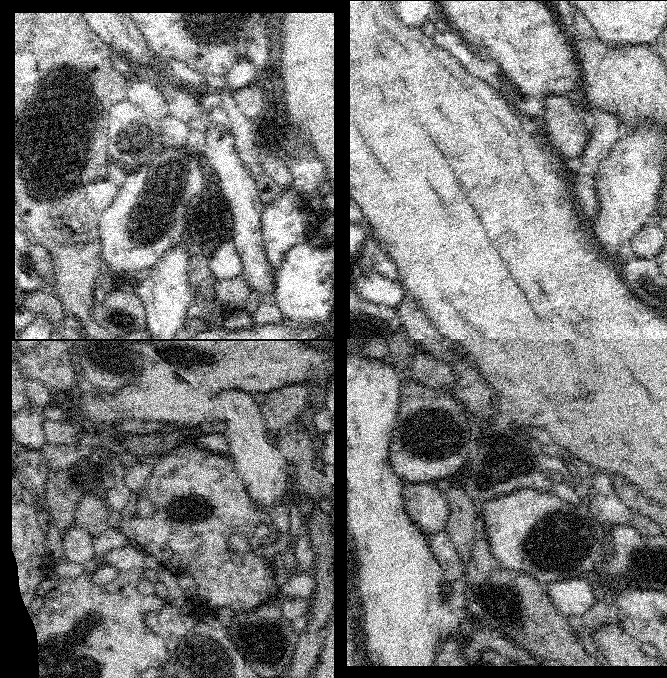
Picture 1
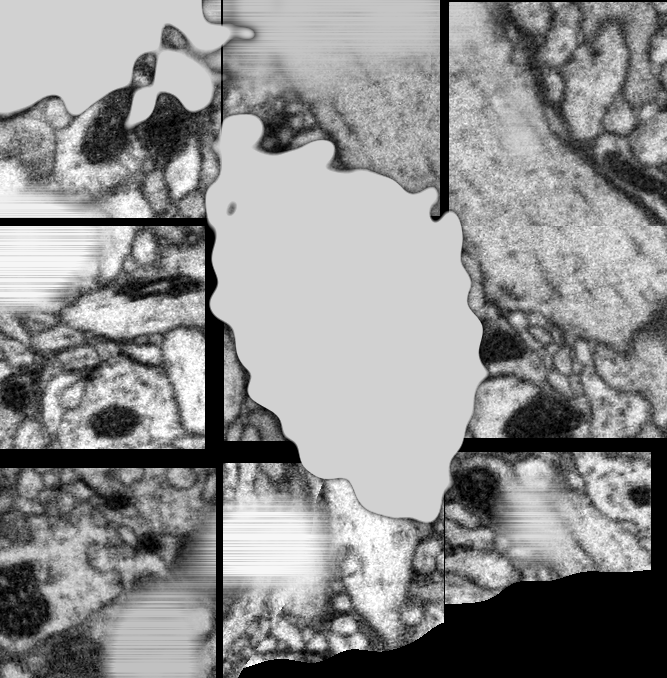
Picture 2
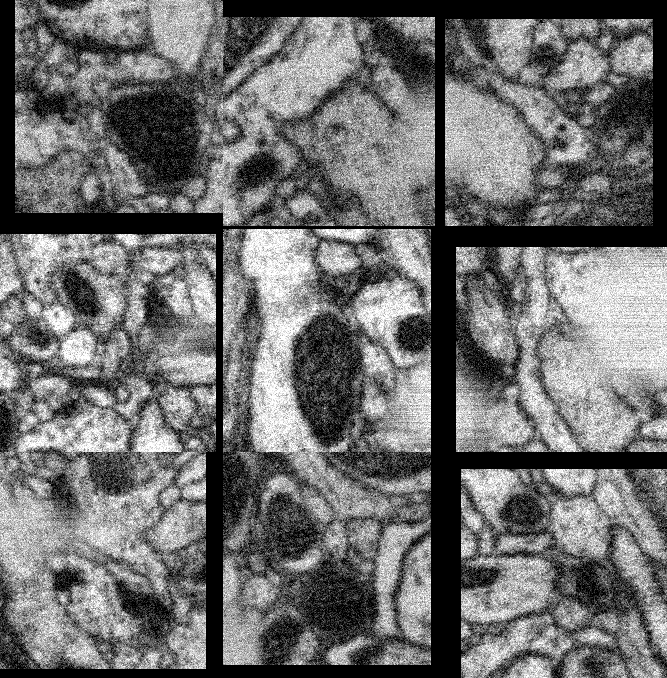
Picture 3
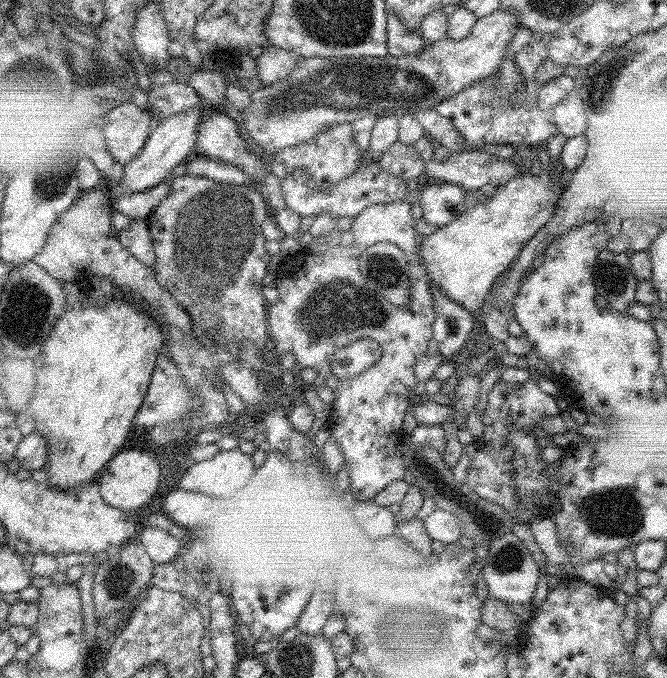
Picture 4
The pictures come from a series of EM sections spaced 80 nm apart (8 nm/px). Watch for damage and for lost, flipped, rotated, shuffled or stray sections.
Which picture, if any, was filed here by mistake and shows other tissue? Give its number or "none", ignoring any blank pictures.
4

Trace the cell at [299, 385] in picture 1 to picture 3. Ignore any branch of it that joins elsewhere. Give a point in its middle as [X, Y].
[180, 405]

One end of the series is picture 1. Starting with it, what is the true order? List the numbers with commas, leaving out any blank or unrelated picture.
1, 2, 3

